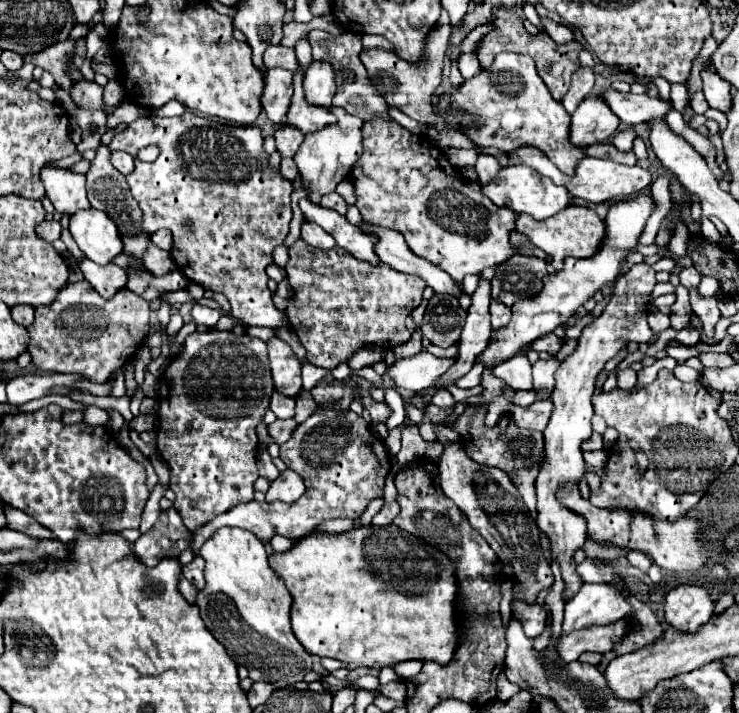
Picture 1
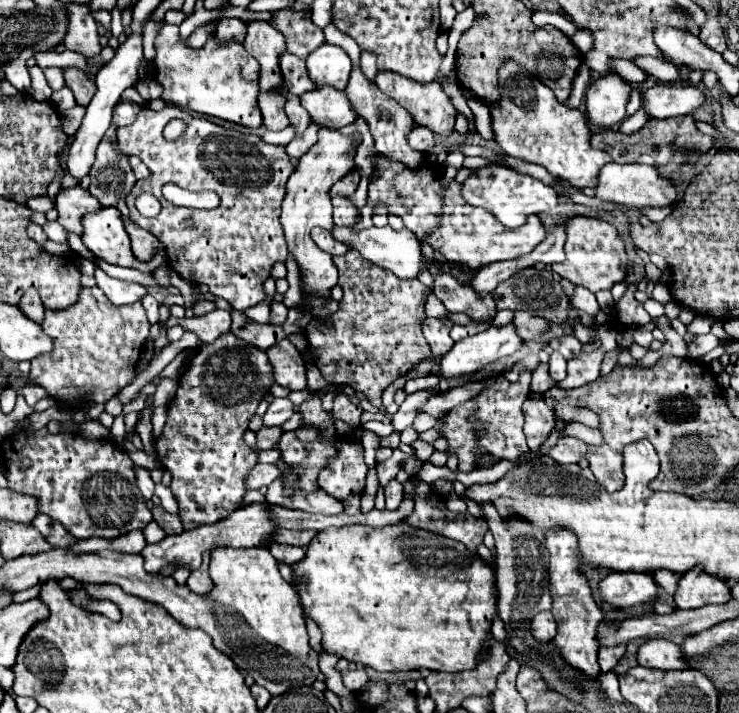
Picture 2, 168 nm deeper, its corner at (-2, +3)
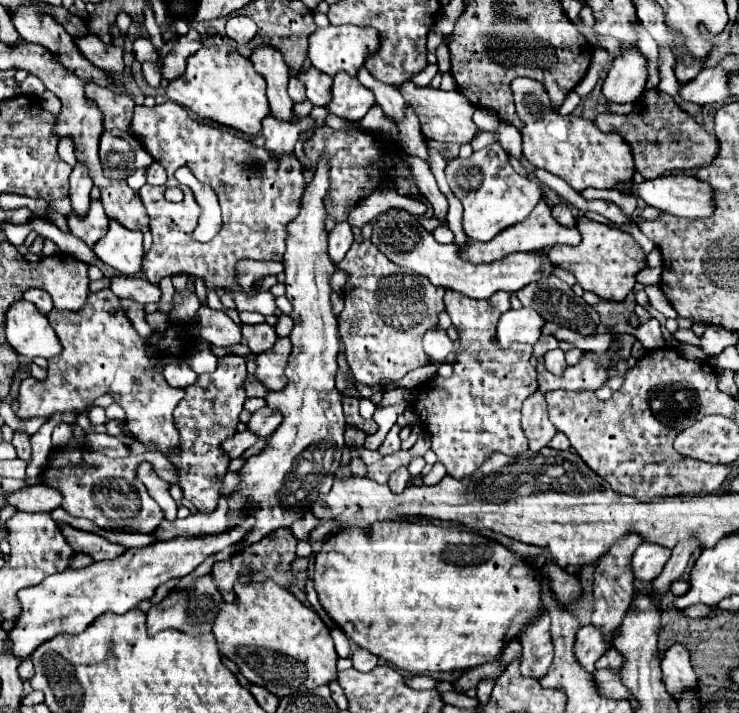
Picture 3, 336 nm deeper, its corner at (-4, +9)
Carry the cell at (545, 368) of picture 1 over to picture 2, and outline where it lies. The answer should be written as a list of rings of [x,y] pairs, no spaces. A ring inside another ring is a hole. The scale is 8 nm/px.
[[[553,351],[553,355],[551,355],[551,361],[549,361],[549,371],[551,371],[551,377],[555,379],[555,381],[563,381],[565,379],[565,367],[567,367],[567,361],[563,359],[563,355],[561,353],[557,353],[557,351]]]

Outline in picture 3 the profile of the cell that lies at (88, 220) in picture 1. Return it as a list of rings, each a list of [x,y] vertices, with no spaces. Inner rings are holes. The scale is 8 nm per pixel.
[[[111,221],[107,235],[93,245],[95,255],[117,269],[121,275],[135,275],[141,271],[143,259],[143,233],[121,227],[121,223]]]

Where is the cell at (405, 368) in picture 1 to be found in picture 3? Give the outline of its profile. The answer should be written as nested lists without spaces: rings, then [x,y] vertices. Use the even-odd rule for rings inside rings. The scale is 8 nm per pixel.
[[[521,307],[519,311],[509,309],[499,317],[493,345],[501,349],[509,349],[513,343],[533,345],[541,335],[543,323],[545,319],[541,319],[539,313],[533,309],[525,309],[525,307]]]

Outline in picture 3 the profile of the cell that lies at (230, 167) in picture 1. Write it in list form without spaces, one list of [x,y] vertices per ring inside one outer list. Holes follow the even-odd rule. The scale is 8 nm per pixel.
[[[173,101],[155,107],[137,105],[127,131],[169,175],[165,187],[143,185],[139,189],[145,209],[149,203],[147,215],[153,235],[153,247],[143,257],[143,275],[147,281],[159,283],[165,275],[183,273],[203,279],[207,289],[237,289],[237,263],[241,259],[283,261],[285,227],[297,217],[299,199],[305,189],[303,167],[293,153],[275,159],[265,147],[255,147],[251,141],[219,129],[213,123],[191,119],[185,109]],[[181,165],[187,165],[199,181],[211,185],[219,197],[223,227],[209,243],[197,243],[193,239],[201,207],[189,187],[183,187],[185,199],[181,203],[167,203],[163,199],[167,187],[179,187],[173,173]]]

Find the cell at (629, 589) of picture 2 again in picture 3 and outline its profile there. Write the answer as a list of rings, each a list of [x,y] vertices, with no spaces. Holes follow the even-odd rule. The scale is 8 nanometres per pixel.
[[[641,543],[635,553],[633,553],[633,559],[631,559],[631,569],[633,569],[633,575],[635,575],[635,581],[639,583],[649,583],[653,581],[665,561],[669,559],[671,551],[669,549],[663,549],[659,545],[647,545],[647,543]]]

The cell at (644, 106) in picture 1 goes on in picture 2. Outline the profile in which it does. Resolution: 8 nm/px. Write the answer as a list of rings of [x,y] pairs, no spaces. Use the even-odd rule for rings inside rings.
[[[659,83],[645,89],[645,107],[649,117],[667,119],[691,113],[705,103],[703,91],[693,85]]]

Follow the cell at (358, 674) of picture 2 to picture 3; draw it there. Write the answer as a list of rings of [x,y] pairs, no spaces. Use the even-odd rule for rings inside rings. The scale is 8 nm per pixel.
[[[355,649],[351,659],[353,659],[353,667],[357,671],[369,671],[369,669],[377,667],[377,663],[379,663],[379,657],[375,657],[373,653],[369,653],[365,649]]]

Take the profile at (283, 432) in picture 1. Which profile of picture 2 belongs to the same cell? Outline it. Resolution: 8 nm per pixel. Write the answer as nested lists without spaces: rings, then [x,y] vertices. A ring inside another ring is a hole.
[[[261,427],[257,433],[257,449],[265,451],[277,445],[279,437],[281,437],[281,429],[279,427]]]

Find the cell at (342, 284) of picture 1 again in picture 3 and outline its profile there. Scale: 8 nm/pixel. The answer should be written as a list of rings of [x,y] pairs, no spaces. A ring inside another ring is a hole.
[[[371,241],[353,243],[347,251],[345,259],[337,265],[347,273],[347,285],[343,289],[345,309],[339,315],[341,325],[341,341],[345,343],[345,359],[351,367],[351,373],[355,381],[365,385],[379,385],[385,379],[397,381],[405,373],[429,365],[429,355],[423,351],[422,337],[427,329],[437,327],[437,315],[445,309],[443,305],[443,293],[445,289],[435,287],[427,277],[421,277],[413,271],[401,269],[399,265],[393,265]]]

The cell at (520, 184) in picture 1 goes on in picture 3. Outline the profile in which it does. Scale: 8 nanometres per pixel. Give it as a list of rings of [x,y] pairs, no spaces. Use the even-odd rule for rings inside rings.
[[[497,147],[475,151],[469,159],[463,159],[457,163],[457,173],[451,177],[453,161],[447,163],[445,175],[449,181],[451,191],[457,195],[457,199],[463,203],[463,229],[465,235],[475,241],[491,241],[499,231],[503,231],[509,225],[525,221],[537,201],[541,201],[543,187],[533,177],[521,177],[515,173],[511,163],[505,157],[505,151]]]

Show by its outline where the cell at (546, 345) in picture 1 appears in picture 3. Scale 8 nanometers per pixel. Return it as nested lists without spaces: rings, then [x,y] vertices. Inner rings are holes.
[[[559,341],[559,347],[563,349],[565,353],[565,359],[567,359],[567,365],[575,365],[579,361],[579,357],[583,355],[583,351],[579,347],[575,347],[573,343],[567,343],[567,341]]]

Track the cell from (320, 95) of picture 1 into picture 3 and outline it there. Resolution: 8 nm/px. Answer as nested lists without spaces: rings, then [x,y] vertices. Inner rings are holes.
[[[341,25],[341,27],[325,27],[317,29],[313,35],[309,35],[309,59],[311,65],[319,71],[335,77],[335,73],[345,71],[351,77],[357,75],[357,69],[363,65],[365,55],[369,51],[375,51],[379,47],[379,33],[371,27],[355,27],[355,25]]]

